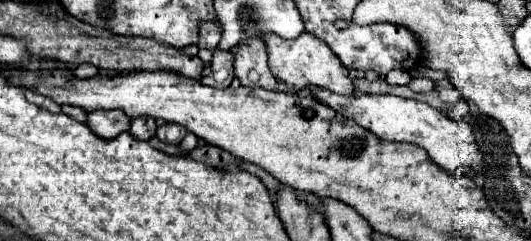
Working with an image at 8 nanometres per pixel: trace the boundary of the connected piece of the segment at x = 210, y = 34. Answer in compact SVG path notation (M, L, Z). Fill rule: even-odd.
M202 21L198 37L200 37L198 47L214 51L218 47L220 37L222 37L222 25L220 25L220 21Z

